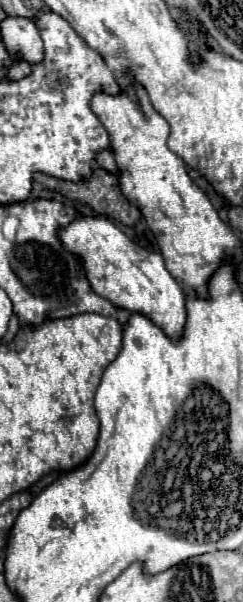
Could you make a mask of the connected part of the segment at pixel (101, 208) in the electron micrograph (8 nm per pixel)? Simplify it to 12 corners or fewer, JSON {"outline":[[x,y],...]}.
{"outline":[[96,167],[92,181],[34,179],[98,215],[134,225],[140,211],[118,189],[118,177]]}

